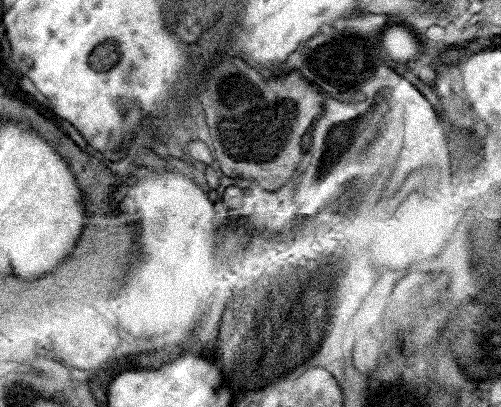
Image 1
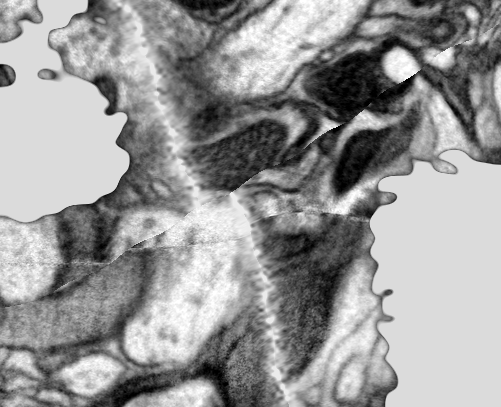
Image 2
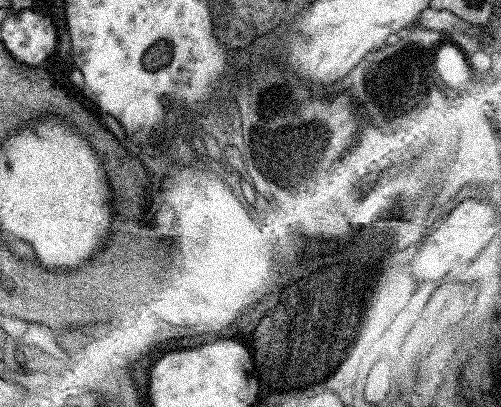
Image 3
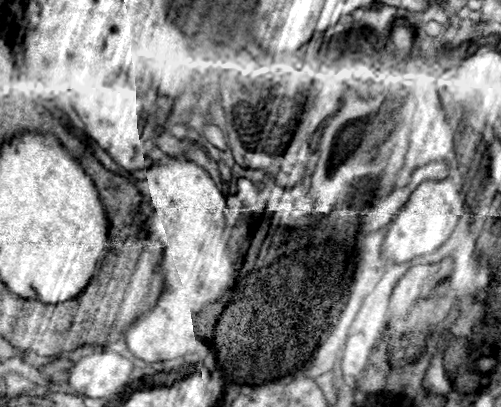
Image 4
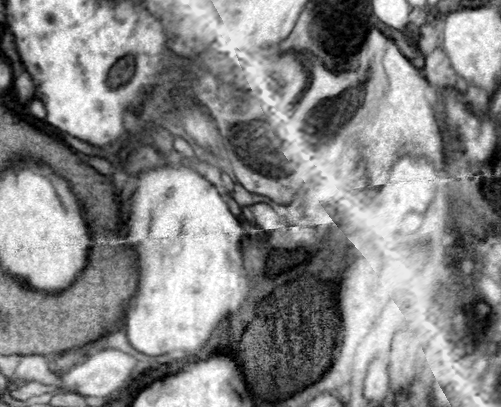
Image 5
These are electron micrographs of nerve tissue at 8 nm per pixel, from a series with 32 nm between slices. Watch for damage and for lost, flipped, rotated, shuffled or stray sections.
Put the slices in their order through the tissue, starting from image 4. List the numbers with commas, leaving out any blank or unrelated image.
4, 1, 3, 2, 5

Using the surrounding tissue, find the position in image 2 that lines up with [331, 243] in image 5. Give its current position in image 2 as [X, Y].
[334, 235]

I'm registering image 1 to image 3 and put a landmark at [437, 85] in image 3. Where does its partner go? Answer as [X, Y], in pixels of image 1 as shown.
[384, 62]

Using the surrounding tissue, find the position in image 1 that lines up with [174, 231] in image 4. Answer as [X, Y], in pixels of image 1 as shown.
[164, 237]

